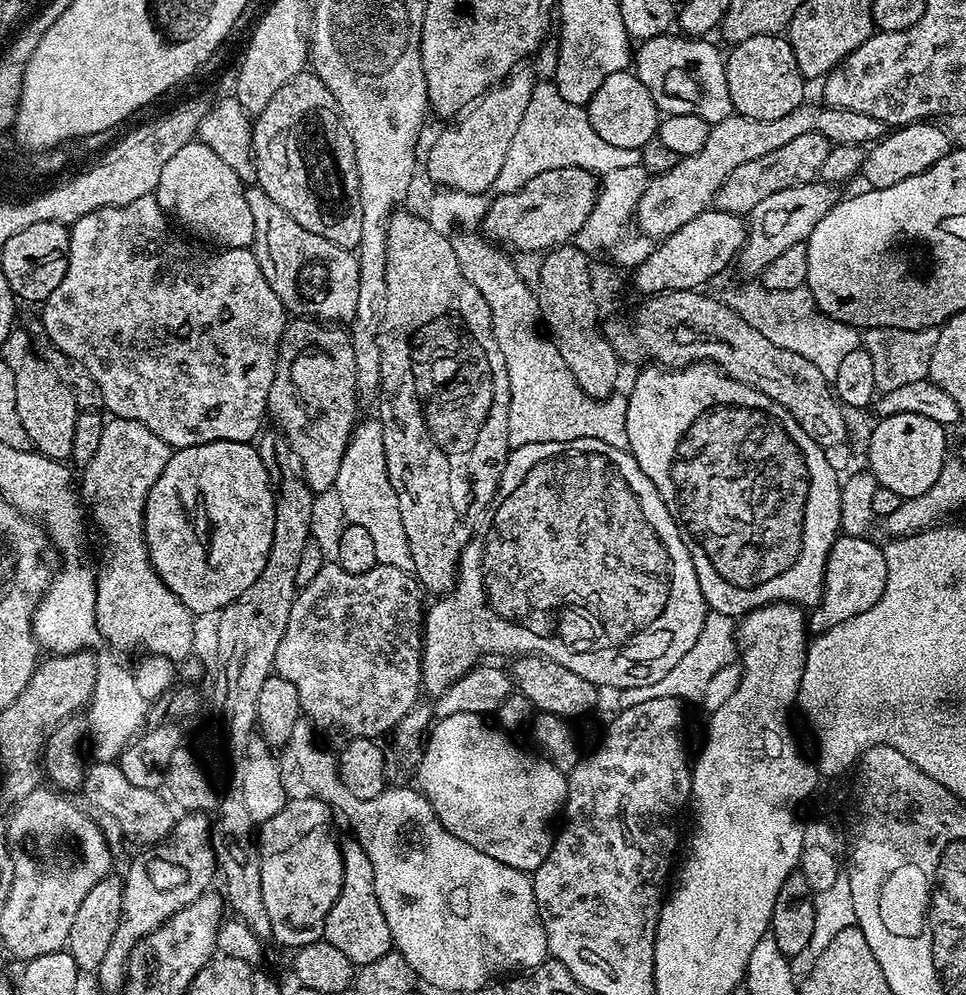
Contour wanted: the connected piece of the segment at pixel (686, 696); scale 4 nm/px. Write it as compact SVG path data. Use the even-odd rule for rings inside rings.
M709 611L706 622L702 626L702 634L698 634L698 642L694 642L694 646L690 646L690 650L686 650L686 655L666 673L666 678L661 678L659 682L654 682L654 686L619 689L619 707L629 708L643 700L662 698L663 696L673 696L685 702L691 702L691 700L696 700L696 702L703 701L704 691L707 684L710 683L710 678L714 678L714 673L717 670L722 670L722 666L733 663L737 659L737 627L737 621L733 617L721 612Z

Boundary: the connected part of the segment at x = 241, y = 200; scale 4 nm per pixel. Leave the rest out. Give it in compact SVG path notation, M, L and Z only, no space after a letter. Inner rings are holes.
M193 142L182 146L182 150L178 150L178 154L174 154L170 162L166 162L162 178L158 178L154 195L169 217L177 216L182 223L196 228L197 234L202 239L212 243L209 245L219 246L221 249L247 248L254 238L254 218L250 215L250 206L246 206L245 187L245 181L240 180L238 174L234 174L234 170L230 170L230 166L226 166L226 162L218 158L218 154L214 154L210 146Z

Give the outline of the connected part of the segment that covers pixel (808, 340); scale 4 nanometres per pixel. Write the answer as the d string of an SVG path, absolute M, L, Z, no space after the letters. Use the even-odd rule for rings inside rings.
M744 282L741 288L733 290L726 296L726 303L730 305L743 320L750 322L774 346L782 346L786 350L794 350L794 354L802 354L802 358L810 358L818 370L830 382L835 381L838 365L846 359L850 350L861 347L862 332L853 324L838 322L827 316L814 302L807 287L794 290L766 290L759 282Z

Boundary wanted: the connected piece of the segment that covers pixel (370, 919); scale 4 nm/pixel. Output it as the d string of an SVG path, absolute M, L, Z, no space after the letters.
M354 838L340 844L340 857L344 859L342 890L338 894L338 902L334 902L330 914L326 914L323 939L338 946L352 964L369 964L394 948L390 926L386 926L386 914L382 914L382 906L378 906L378 894L374 890L374 866L370 864L366 850L362 850Z

